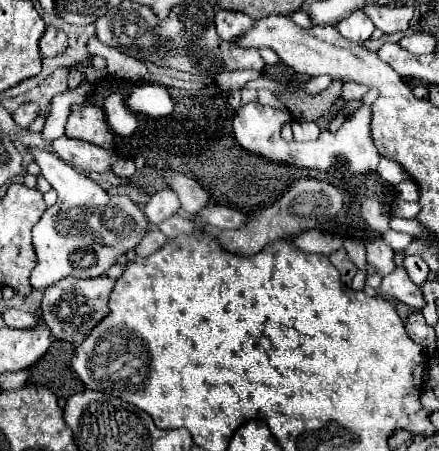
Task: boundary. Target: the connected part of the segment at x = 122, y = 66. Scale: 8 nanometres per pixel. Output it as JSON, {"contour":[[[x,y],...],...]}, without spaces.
{"contour":[[[96,37],[90,39],[90,53],[102,55],[108,61],[106,69],[112,77],[118,77],[118,79],[124,79],[124,81],[142,81],[144,75],[148,73],[144,61],[130,57],[130,55],[122,53],[120,49],[98,41]]]}

